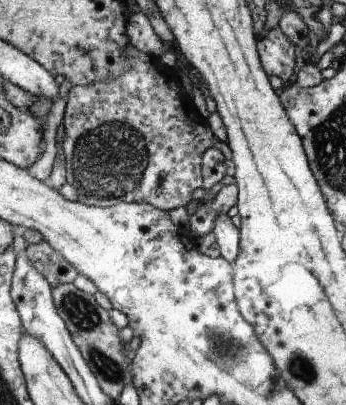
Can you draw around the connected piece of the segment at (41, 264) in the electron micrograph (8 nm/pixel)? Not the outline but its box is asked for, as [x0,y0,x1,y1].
[26,240,77,287]

